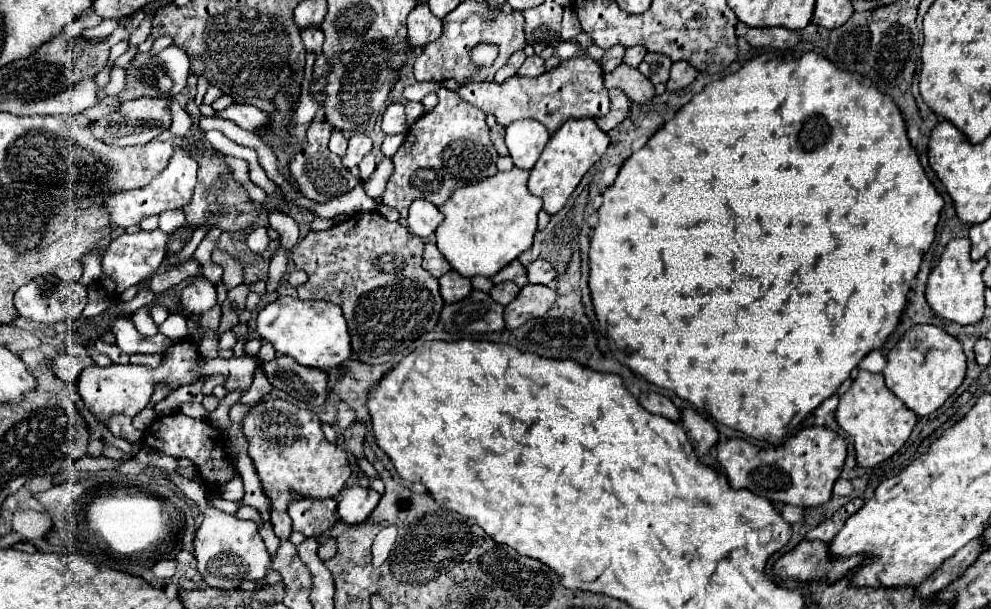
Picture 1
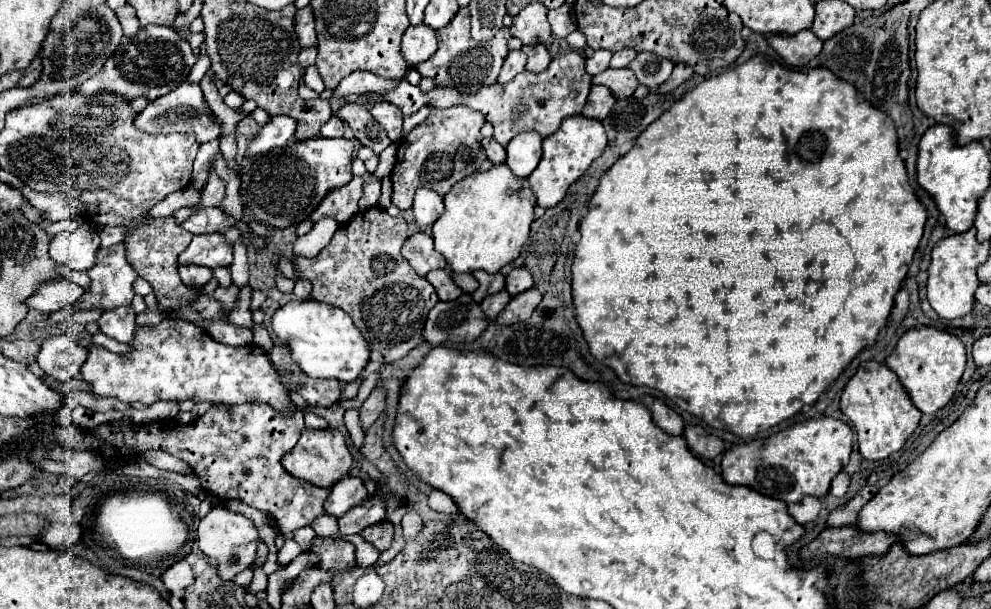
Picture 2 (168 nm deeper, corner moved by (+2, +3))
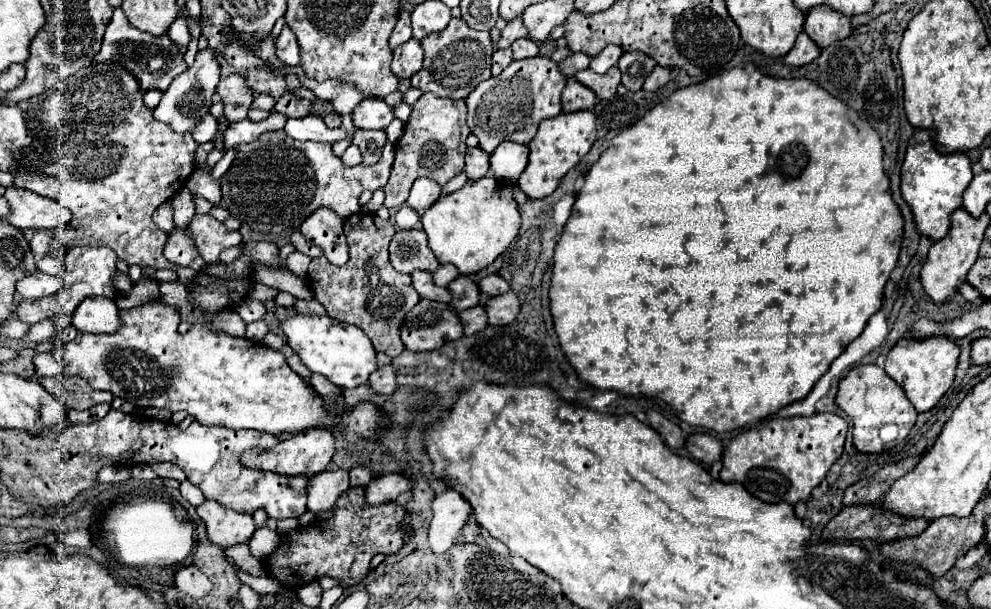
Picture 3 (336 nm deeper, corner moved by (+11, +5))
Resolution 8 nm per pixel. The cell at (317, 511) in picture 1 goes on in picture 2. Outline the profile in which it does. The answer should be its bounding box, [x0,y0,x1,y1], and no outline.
[72,404,330,532]

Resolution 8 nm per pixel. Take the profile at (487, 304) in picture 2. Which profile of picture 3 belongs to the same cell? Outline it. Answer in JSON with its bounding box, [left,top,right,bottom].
[459,306,487,334]

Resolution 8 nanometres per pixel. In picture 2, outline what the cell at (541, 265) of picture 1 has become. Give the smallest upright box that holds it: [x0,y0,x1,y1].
[506,268,532,296]

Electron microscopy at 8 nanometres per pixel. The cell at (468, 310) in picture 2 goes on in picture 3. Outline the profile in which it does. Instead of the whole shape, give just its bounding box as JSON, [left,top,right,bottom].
[401,300,463,352]

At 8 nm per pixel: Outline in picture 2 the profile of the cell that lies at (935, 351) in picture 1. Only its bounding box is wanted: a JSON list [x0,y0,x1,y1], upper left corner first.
[886,326,966,414]

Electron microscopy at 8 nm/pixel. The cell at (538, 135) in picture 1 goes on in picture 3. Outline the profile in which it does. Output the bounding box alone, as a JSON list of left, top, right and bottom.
[491,140,529,182]

